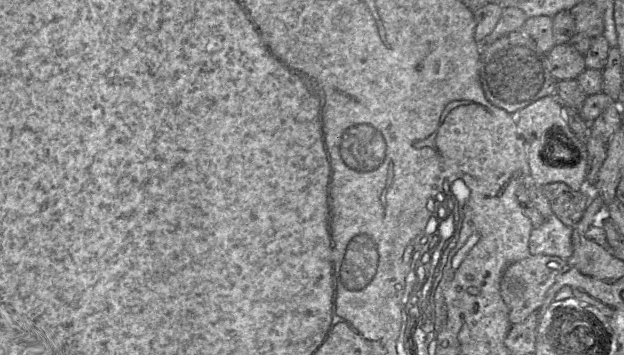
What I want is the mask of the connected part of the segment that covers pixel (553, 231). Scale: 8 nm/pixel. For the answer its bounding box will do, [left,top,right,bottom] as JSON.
[529,214,573,260]

